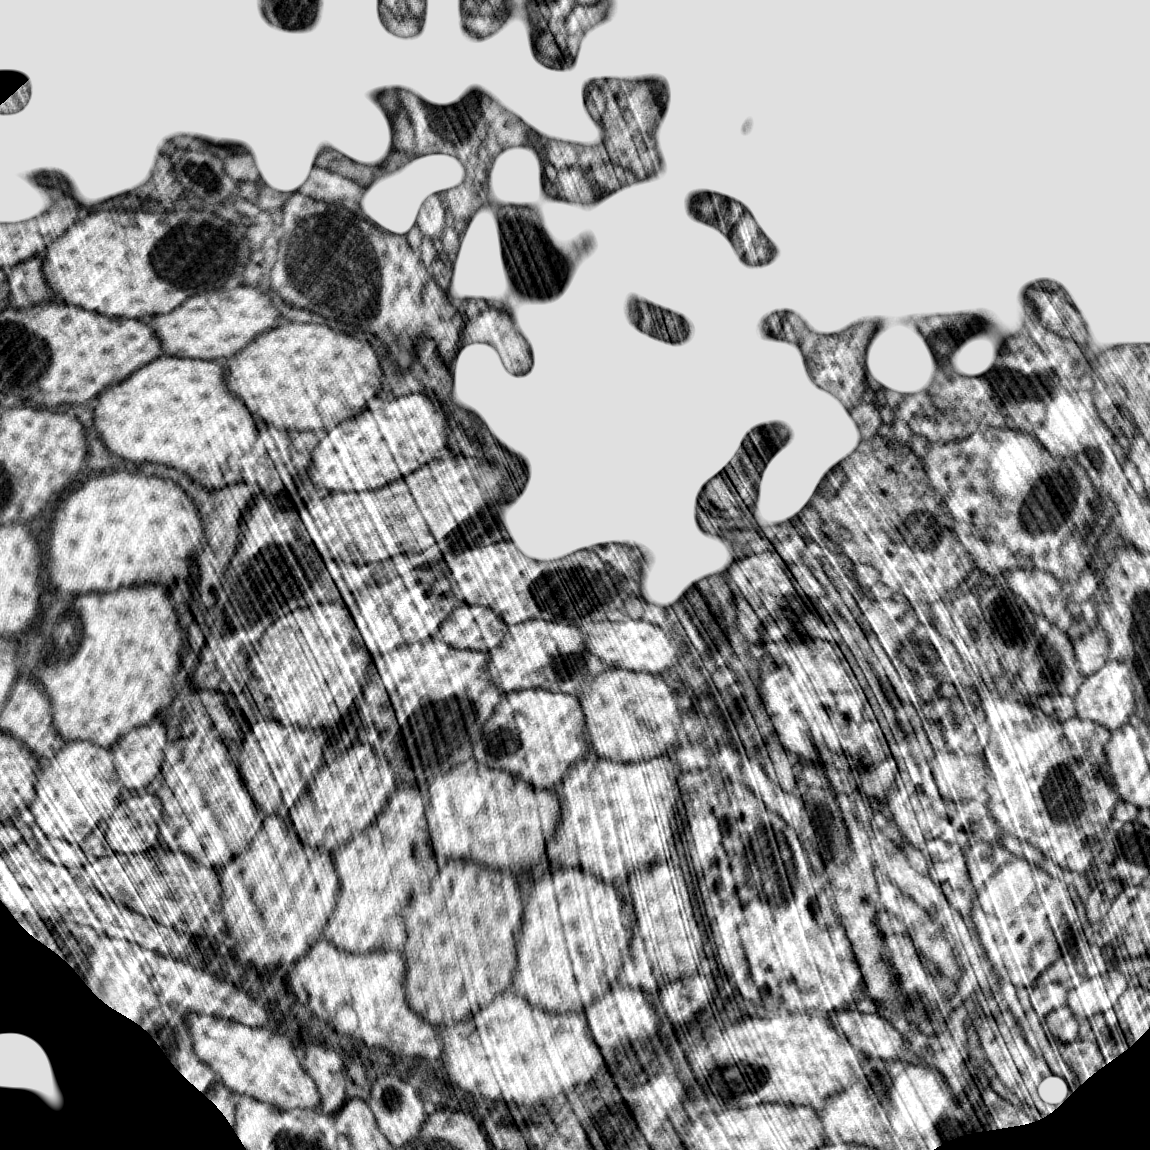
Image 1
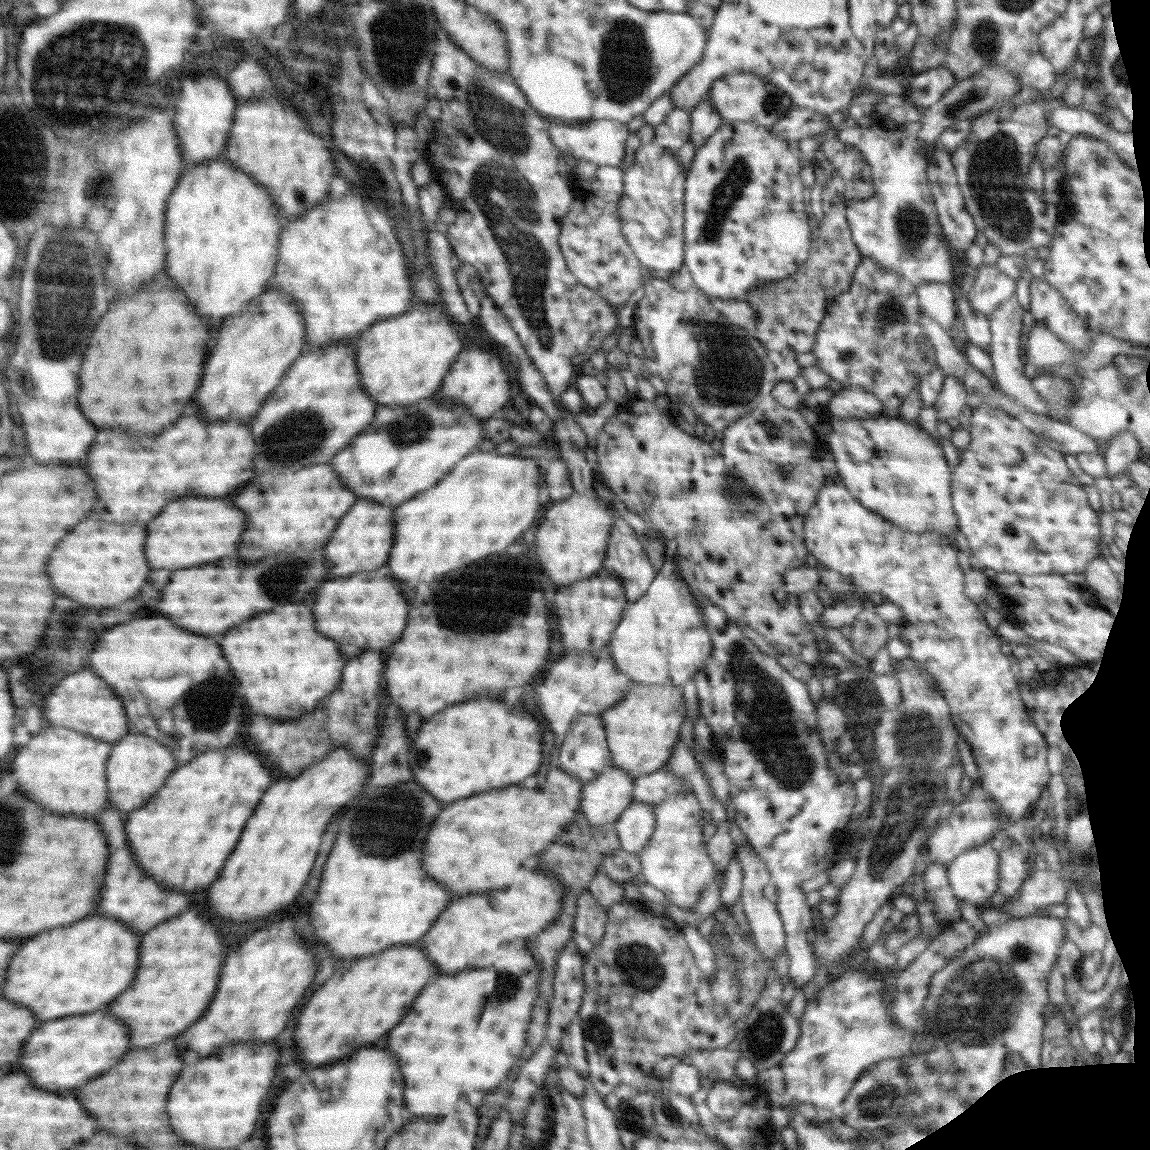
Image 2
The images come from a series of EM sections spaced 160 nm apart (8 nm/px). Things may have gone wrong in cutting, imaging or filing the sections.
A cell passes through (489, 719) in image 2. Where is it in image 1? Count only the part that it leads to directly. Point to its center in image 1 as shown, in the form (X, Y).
(374, 447)

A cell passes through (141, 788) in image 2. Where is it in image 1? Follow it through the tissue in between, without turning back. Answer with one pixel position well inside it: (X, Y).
(138, 758)

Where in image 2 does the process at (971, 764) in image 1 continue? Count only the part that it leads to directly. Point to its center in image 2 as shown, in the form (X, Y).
(603, 143)

